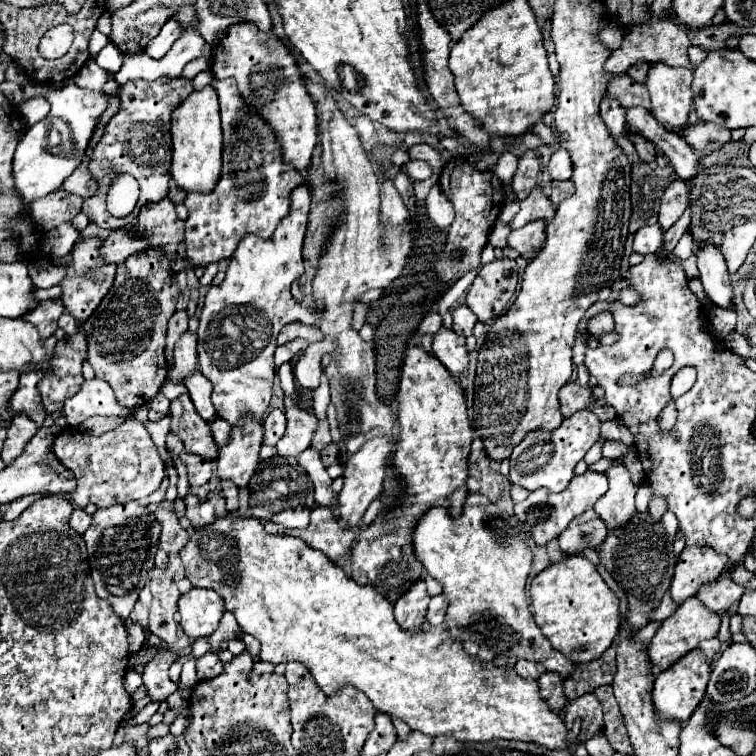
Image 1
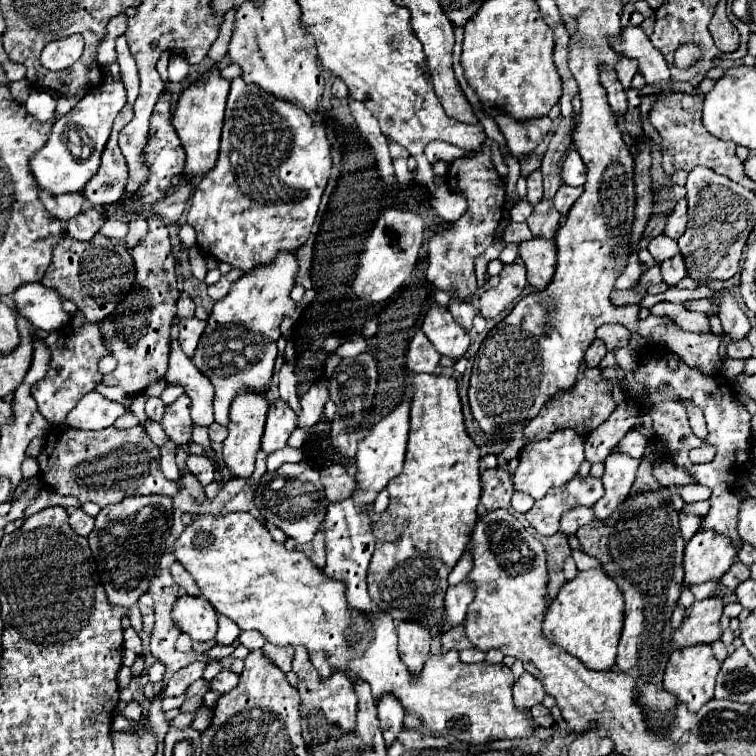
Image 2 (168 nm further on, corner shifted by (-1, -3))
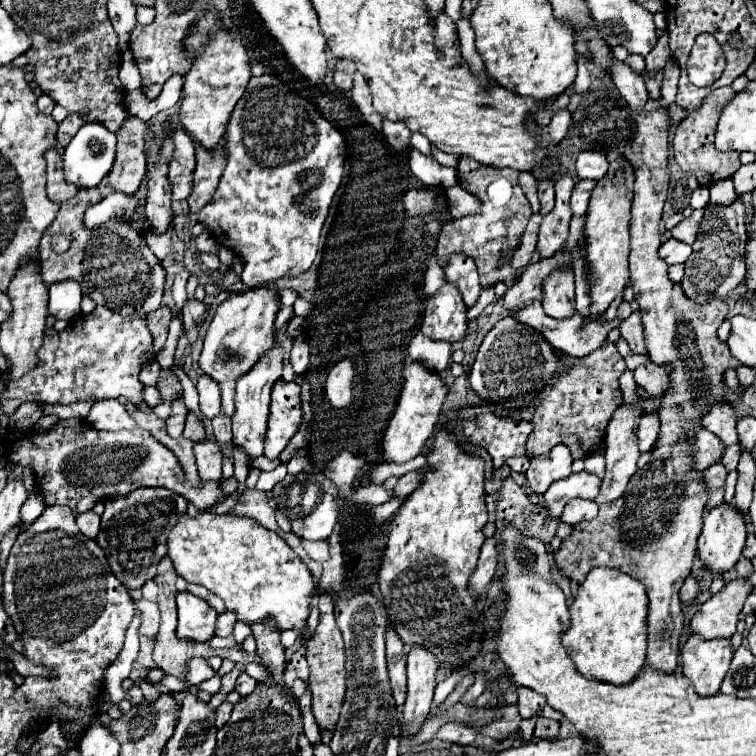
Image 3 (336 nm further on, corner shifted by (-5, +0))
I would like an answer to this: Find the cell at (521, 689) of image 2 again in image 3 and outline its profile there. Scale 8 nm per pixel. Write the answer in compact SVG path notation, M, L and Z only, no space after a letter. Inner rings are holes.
M517 687L517 695L519 695L519 701L517 701L517 705L519 705L519 715L521 715L523 719L541 713L541 709L545 707L545 699L543 699L543 695L539 695L537 691L531 691L531 689L527 689L527 687Z

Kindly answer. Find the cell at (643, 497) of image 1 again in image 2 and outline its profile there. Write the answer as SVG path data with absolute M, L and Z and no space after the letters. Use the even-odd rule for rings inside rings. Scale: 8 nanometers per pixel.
M689 484L685 486L669 486L663 488L669 494L678 490L683 497L684 502L705 501L711 496L711 490L700 484Z

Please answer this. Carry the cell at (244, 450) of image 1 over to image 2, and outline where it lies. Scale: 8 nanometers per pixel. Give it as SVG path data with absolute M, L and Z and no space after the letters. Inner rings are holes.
M241 390L231 404L231 414L229 414L229 436L223 442L223 460L229 466L231 474L235 478L249 478L255 466L255 456L261 448L261 436L265 428L265 416L269 410L269 402L265 394L251 394L251 390Z

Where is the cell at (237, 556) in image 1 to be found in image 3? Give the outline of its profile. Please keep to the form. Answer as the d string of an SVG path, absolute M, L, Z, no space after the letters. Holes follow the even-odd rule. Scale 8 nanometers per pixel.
M197 513L195 517L183 515L179 523L171 529L167 539L169 557L175 565L175 571L189 583L197 583L207 587L211 593L219 595L225 603L227 611L233 611L239 621L247 625L275 621L279 629L293 629L297 633L307 631L307 617L311 609L311 601L319 595L319 587L307 565L297 557L297 553L271 529L263 527L251 517L239 515L217 515L217 513Z

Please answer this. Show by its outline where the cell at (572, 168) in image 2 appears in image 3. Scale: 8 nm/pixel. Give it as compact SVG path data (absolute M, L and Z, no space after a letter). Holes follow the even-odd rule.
M581 151L577 157L577 177L579 179L601 179L607 173L605 153Z

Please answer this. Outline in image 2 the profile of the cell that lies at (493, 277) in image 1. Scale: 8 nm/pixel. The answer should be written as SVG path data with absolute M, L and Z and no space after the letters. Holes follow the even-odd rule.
M509 264L501 270L501 282L495 288L489 288L479 300L479 312L483 318L495 318L501 312L509 310L523 294L527 286L525 266Z

